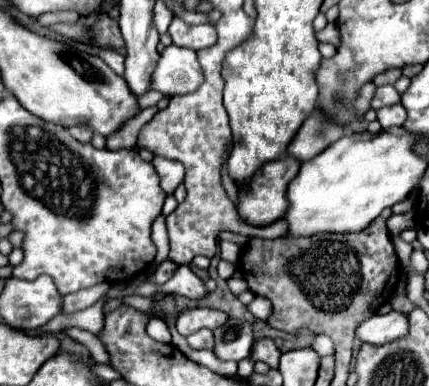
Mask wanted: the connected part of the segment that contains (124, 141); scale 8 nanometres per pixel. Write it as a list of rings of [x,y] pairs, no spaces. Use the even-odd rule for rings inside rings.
[[[150,106],[146,110],[142,110],[134,120],[126,122],[118,132],[114,132],[112,136],[106,138],[106,148],[108,150],[120,150],[120,148],[132,148],[136,146],[136,136],[138,136],[138,130],[150,122],[150,118],[158,112],[158,106]]]

